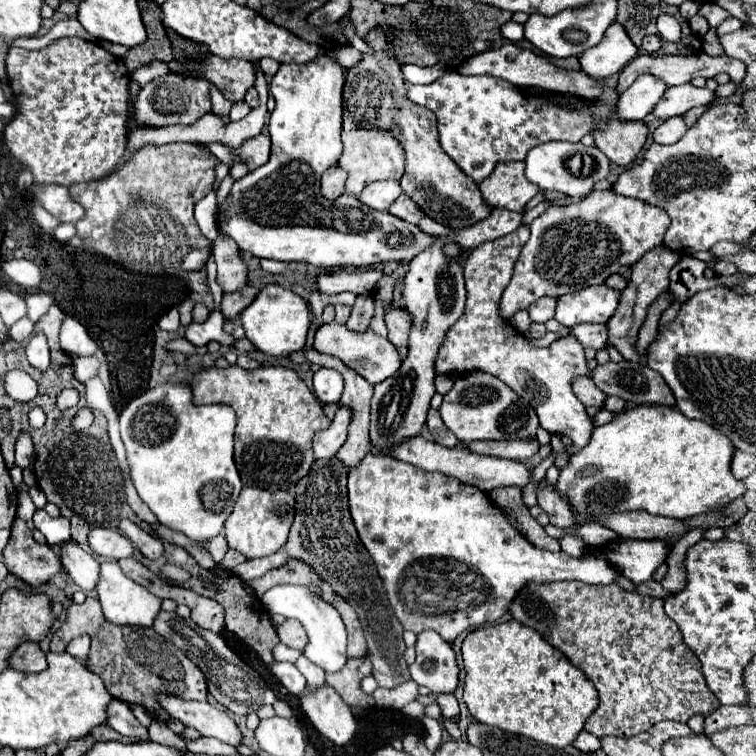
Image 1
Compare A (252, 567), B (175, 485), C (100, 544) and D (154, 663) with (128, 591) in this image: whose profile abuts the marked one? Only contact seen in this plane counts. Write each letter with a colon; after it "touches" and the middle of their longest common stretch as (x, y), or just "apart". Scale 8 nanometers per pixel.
A: apart
B: apart
C: touches (109, 559)
D: touches (118, 624)

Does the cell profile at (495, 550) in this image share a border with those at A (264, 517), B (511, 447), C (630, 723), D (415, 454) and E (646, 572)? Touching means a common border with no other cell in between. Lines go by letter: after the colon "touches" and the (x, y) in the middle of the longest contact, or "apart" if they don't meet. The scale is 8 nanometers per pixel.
A: apart
B: apart
C: touches (557, 580)
D: touches (440, 473)
E: touches (611, 562)

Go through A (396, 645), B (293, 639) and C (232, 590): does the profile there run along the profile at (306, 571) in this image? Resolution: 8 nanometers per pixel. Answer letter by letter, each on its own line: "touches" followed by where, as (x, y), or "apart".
A: touches (309, 566)
B: apart
C: touches (249, 591)

